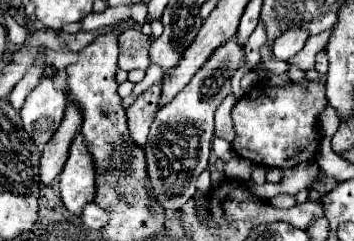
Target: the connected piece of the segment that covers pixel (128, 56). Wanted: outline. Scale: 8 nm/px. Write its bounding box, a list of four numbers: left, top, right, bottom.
[119,29,153,69]

